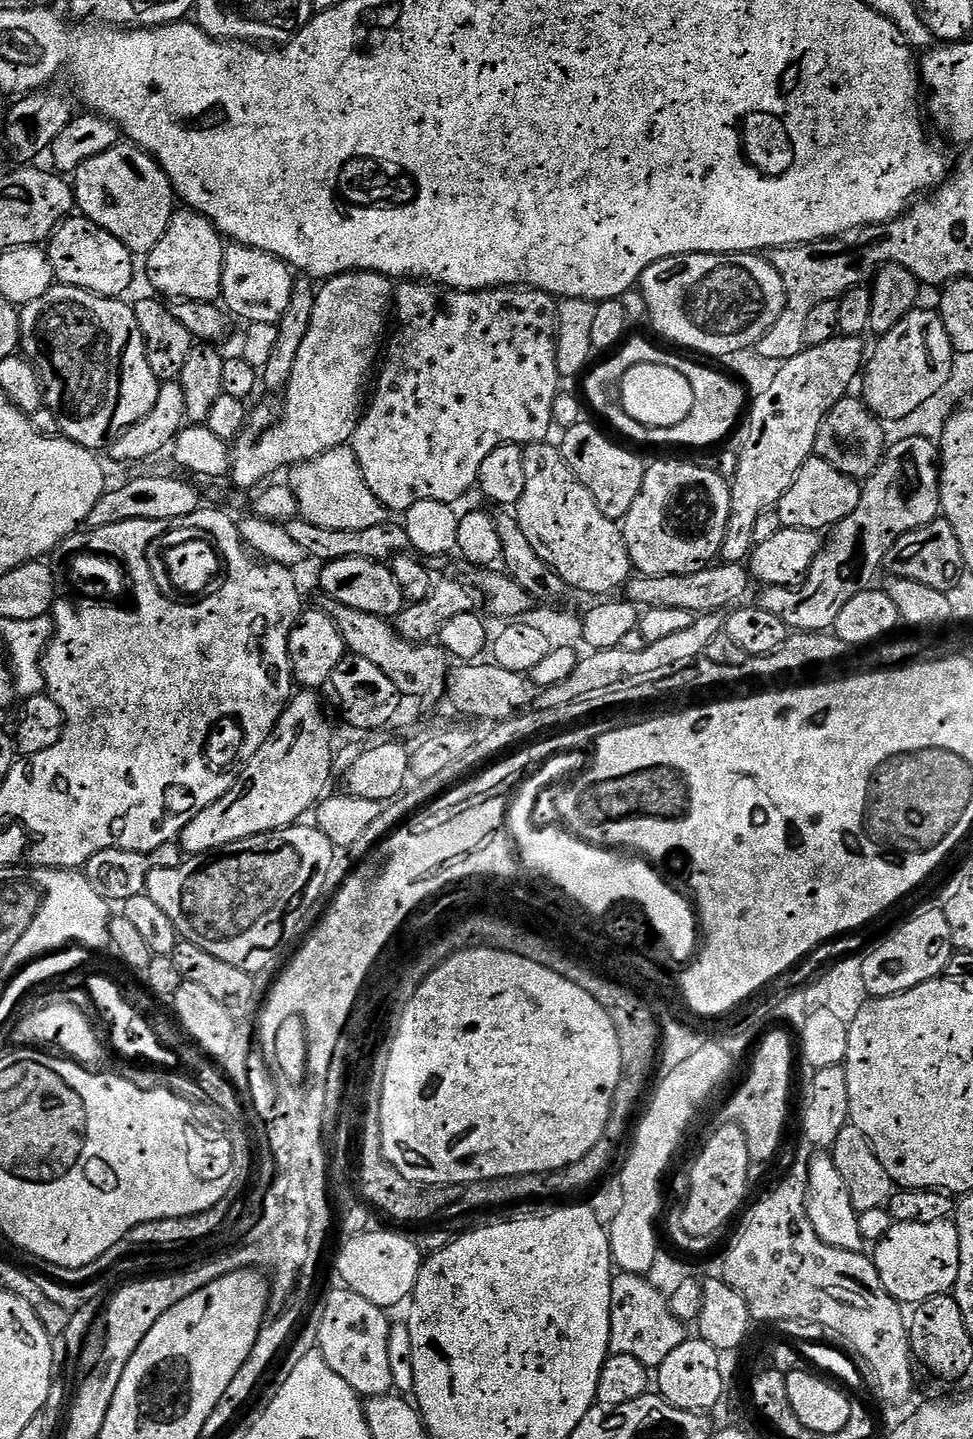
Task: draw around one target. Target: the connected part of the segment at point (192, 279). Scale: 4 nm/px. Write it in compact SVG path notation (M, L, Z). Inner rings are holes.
M187 206L177 207L170 218L170 226L166 226L166 234L162 234L162 242L158 242L158 246L147 253L148 280L161 292L157 292L161 297L172 296L173 301L219 301L225 247L225 237L202 213Z

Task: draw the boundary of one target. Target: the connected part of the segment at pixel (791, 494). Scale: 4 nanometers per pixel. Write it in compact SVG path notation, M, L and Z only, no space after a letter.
M813 454L808 457L802 470L798 470L794 482L790 482L790 490L786 490L786 494L782 494L779 504L775 507L780 526L818 533L831 530L846 518L850 518L850 514L854 514L860 501L861 487L861 481L842 474L842 470L834 470L834 466L830 466L830 462Z

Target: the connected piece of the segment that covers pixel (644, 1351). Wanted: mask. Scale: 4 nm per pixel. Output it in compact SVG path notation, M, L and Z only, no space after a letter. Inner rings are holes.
M617 1271L613 1275L610 1286L610 1346L608 1350L614 1356L628 1354L630 1358L638 1358L638 1362L642 1362L650 1370L655 1370L662 1362L666 1362L670 1350L682 1346L686 1338L686 1326L670 1310L668 1296L660 1293L650 1281L651 1279L635 1276L629 1272Z

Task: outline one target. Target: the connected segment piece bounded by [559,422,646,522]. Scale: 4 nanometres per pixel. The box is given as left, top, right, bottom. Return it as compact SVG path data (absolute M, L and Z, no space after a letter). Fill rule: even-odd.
M587 422L575 424L572 428L567 429L565 441L562 442L559 449L566 458L570 470L574 470L578 482L582 482L582 486L586 486L586 490L590 490L594 502L598 502L598 510L602 510L602 514L606 514L606 518L617 522L623 521L624 516L630 514L630 506L634 506L634 498L638 498L638 494L642 490L645 461L640 461L630 449L623 448L622 445L615 444L612 440L607 440L594 425L587 424Z

